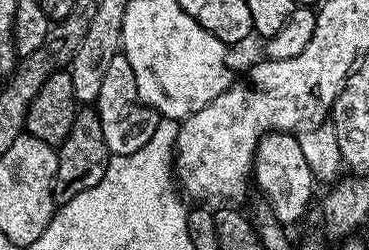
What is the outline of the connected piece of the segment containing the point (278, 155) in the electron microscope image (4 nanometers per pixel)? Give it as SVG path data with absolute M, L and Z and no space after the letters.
M272 132L260 140L255 153L253 182L259 185L271 205L270 213L281 224L299 222L306 216L307 205L311 202L311 189L317 186L317 179L301 152L301 144L291 132Z

